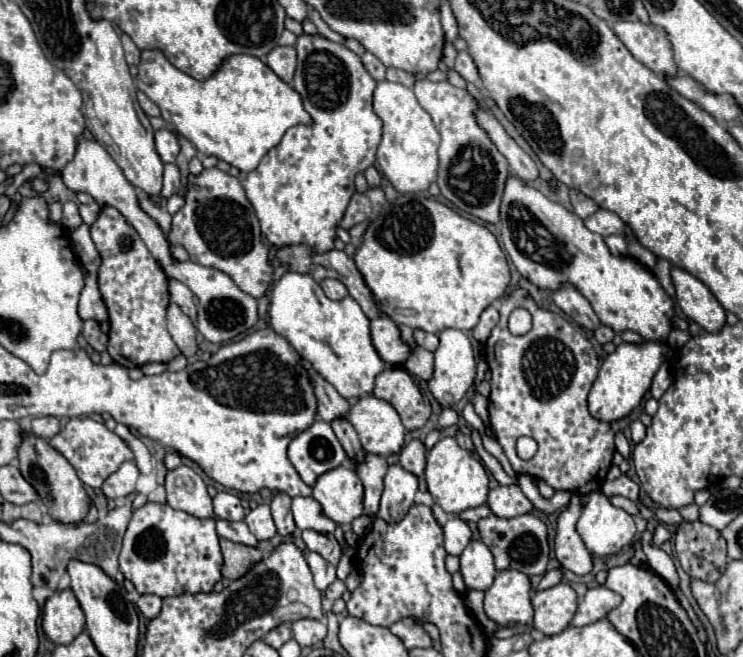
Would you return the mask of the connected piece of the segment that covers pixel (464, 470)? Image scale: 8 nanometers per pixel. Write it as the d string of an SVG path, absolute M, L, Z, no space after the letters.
M442 437L426 455L426 473L424 479L428 483L428 493L434 503L440 505L448 513L462 513L466 509L478 507L486 503L488 495L488 475L480 459L464 451L454 437Z

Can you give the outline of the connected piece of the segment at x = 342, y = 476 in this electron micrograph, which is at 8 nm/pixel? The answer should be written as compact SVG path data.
M348 465L324 473L316 481L312 497L320 503L322 513L336 525L348 525L362 515L364 487L356 471Z

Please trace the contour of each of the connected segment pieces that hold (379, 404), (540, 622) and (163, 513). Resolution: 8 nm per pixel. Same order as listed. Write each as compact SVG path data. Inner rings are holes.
M368 395L348 411L348 421L354 425L368 453L382 457L400 453L406 429L388 401Z
M558 583L552 589L536 591L534 605L534 629L544 635L562 633L576 613L576 593L568 583Z
M146 503L144 507L136 509L132 513L130 525L124 535L124 545L120 551L120 571L140 595L152 593L158 597L176 597L184 593L210 593L214 585L222 579L222 553L220 553L220 543L218 543L218 533L216 533L216 521L214 519L198 519L190 513L176 511L168 503Z

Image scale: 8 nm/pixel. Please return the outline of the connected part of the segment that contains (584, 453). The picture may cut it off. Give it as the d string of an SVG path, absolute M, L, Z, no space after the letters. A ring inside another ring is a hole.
M516 289L506 299L502 299L500 323L494 327L492 335L486 341L486 361L492 371L492 379L490 379L492 391L488 397L490 425L492 425L492 431L496 431L496 439L502 445L512 469L518 475L526 471L526 475L544 479L556 491L562 489L578 495L588 495L592 491L598 491L606 481L606 473L610 469L616 449L614 449L614 433L610 425L594 419L586 405L588 391L600 367L600 361L592 343L586 337L582 337L580 331L576 331L564 317L546 309L540 309L532 299L526 297L524 289ZM516 307L522 307L532 315L532 329L522 337L514 337L508 331L508 315ZM522 435L528 435L538 443L538 453L528 461L522 461L516 455L516 439Z

